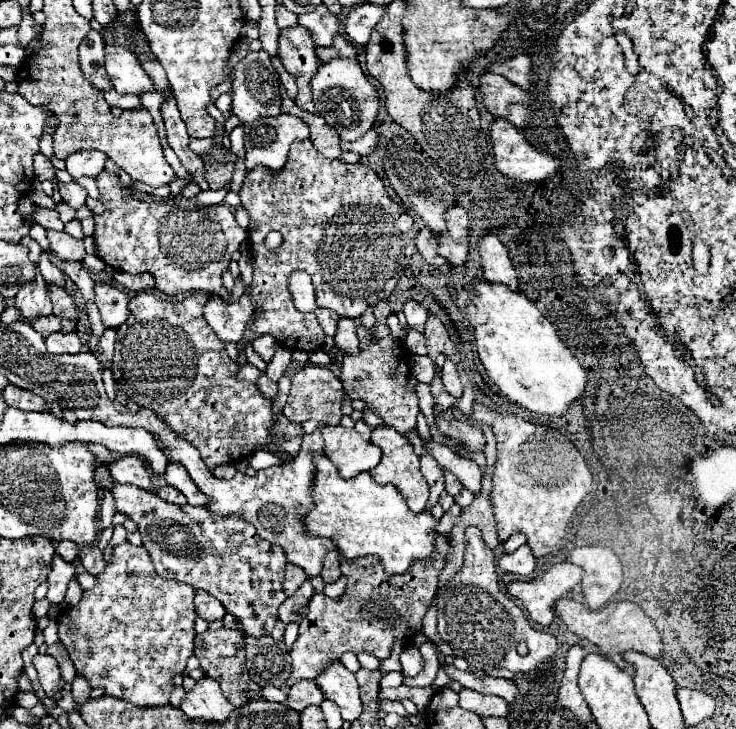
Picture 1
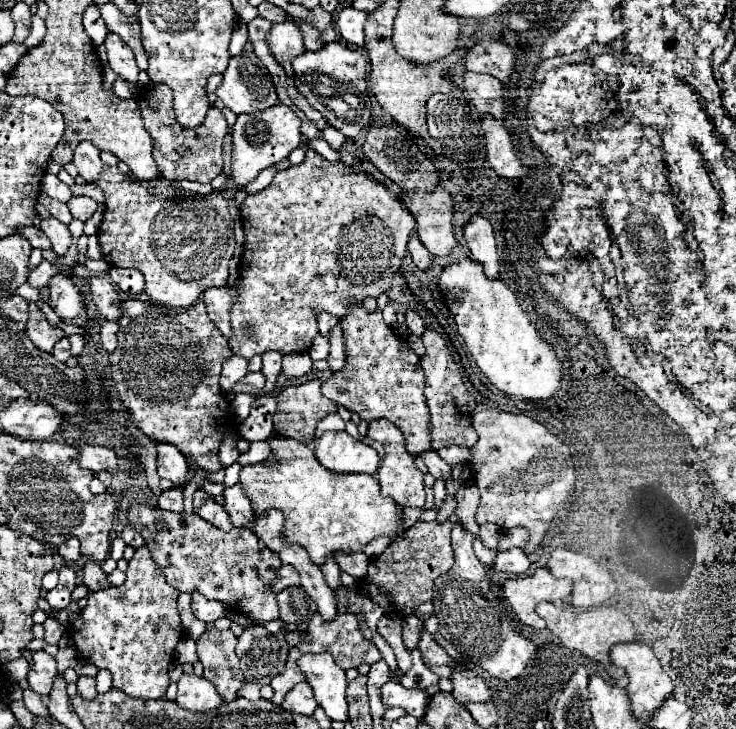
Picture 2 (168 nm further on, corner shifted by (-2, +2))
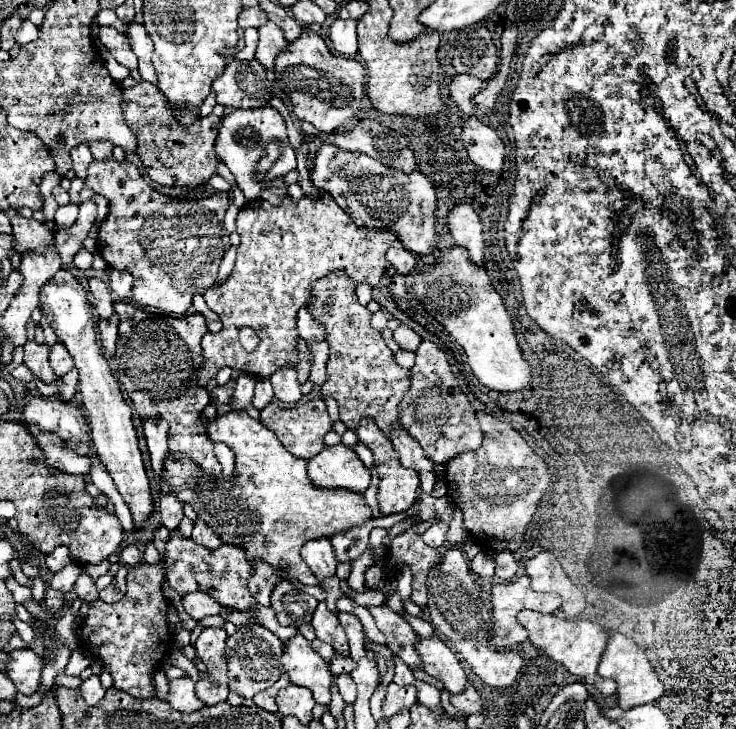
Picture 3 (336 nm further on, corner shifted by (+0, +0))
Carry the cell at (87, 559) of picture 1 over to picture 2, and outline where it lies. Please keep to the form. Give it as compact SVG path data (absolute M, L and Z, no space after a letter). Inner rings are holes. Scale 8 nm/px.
M89 561L85 567L83 567L83 585L91 591L101 591L105 587L111 587L111 583L107 581L107 577L103 575L101 567L93 561Z

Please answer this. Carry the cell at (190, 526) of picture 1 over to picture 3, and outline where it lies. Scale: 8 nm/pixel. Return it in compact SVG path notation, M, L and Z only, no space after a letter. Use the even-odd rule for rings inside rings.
M179 529L171 531L169 541L165 541L165 577L181 597L191 591L203 591L223 607L235 607L239 611L255 609L259 603L251 597L247 587L253 571L255 563L247 559L247 551L243 547L221 545L217 549L207 549L197 545L191 537L183 537Z

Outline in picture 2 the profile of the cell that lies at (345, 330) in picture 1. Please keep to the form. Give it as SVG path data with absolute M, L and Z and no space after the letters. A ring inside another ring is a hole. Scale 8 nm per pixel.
M333 327L329 337L329 357L327 357L327 363L329 363L329 369L331 371L339 371L343 365L345 365L345 345L343 345L343 331L341 327Z

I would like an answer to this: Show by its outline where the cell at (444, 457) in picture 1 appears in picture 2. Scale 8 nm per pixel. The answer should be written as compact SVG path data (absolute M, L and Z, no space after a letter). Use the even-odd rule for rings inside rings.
M349 303L349 311L339 319L345 339L345 367L333 373L321 387L323 395L339 407L347 407L363 421L389 419L403 433L405 449L411 455L431 449L429 443L429 409L425 405L425 373L419 357L411 351L381 317L381 311L367 311L361 303Z

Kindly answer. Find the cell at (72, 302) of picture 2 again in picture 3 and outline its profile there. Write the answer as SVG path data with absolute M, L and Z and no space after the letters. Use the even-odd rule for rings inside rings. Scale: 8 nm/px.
M61 268L51 281L41 287L41 307L47 315L47 321L59 341L71 353L75 367L79 369L79 393L83 397L83 407L87 413L87 423L91 427L91 439L95 443L97 455L101 457L105 469L115 481L117 491L127 501L135 527L145 527L147 517L153 513L153 501L149 491L149 479L145 475L143 457L139 451L137 433L131 421L131 409L123 401L117 381L109 369L107 359L101 353L95 321L93 321L93 307L87 299L87 291L77 279L64 268Z

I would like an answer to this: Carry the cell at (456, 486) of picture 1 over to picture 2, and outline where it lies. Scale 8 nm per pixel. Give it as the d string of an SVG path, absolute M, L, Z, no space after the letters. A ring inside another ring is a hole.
M423 451L421 453L421 459L423 459L423 463L427 465L427 469L429 469L429 473L433 475L433 477L441 477L443 481L447 481L447 479L451 479L451 467L435 453L435 451Z

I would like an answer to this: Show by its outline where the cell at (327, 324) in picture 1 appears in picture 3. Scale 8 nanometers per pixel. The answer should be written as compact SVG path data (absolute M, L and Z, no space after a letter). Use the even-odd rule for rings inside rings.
M307 307L299 309L299 313L297 313L297 329L299 329L301 339L305 339L307 343L323 341L325 335L327 335L325 325L319 323L317 319L313 319L313 315L311 315L311 311Z

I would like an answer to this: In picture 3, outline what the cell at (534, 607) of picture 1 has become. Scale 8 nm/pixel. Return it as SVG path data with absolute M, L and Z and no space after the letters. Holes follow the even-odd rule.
M527 575L517 577L515 581L509 583L499 583L491 591L491 603L493 603L493 613L495 613L495 629L493 629L493 645L497 649L507 649L509 645L521 643L529 639L527 629L517 621L517 613L523 609L533 609L541 613L553 613L561 607L561 597L557 593L537 593L531 589L531 579Z

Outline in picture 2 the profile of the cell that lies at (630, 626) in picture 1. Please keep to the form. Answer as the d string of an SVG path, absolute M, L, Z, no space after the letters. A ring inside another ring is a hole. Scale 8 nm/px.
M539 603L535 607L535 613L539 617L545 619L547 623L547 629L561 639L561 643L571 649L571 651L579 651L581 655L589 657L591 661L603 665L603 669L607 671L607 675L613 679L613 681L619 681L625 677L625 671L619 669L619 667L613 667L611 661L609 661L609 649L617 643L631 643L631 641L637 641L635 639L635 625L631 623L631 619L623 613L623 611L617 611L617 609L611 609L611 607L599 607L599 609L589 609L589 611L583 611L583 613L577 613L577 609L571 609L571 607L563 607L559 603Z

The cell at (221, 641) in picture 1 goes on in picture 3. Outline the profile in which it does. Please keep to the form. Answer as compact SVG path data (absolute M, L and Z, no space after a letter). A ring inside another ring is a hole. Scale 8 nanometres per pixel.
M207 627L195 641L197 657L205 663L203 677L197 681L197 693L199 699L205 705L217 705L221 701L227 701L227 633L219 627Z

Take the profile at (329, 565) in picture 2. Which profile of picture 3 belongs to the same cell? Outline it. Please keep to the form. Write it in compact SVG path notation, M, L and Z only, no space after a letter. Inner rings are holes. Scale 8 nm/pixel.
M327 537L307 541L301 549L301 555L319 581L335 575L337 557L335 557L335 551L333 551L331 541Z

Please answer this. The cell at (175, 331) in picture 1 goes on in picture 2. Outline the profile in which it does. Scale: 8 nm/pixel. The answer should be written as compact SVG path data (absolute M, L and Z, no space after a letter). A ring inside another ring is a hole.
M139 299L121 303L117 347L109 355L111 379L121 401L147 437L173 443L185 459L207 473L221 469L219 445L223 431L229 427L235 429L225 419L211 419L213 409L227 409L227 399L219 387L221 365L227 357L231 357L227 337L207 317L203 303L187 309L163 307Z

